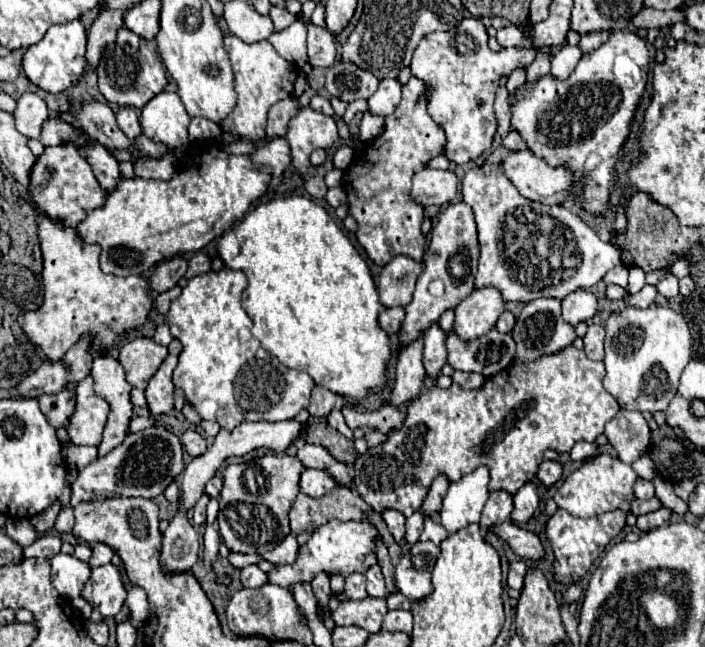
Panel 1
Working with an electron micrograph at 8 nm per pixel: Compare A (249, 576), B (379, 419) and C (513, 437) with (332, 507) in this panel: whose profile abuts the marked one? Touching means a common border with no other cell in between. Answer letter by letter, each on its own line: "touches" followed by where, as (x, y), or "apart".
A: apart
B: apart
C: touches (362, 498)

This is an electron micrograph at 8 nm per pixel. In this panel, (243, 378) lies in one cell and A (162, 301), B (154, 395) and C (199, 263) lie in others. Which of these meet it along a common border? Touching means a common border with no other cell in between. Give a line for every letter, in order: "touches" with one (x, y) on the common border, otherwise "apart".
A: touches (172, 300)
B: touches (172, 374)
C: touches (199, 275)

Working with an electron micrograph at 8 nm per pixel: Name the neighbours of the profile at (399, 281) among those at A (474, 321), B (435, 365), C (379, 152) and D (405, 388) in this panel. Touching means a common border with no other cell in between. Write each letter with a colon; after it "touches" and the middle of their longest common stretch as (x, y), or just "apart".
A: apart
B: apart
C: touches (402, 255)
D: apart

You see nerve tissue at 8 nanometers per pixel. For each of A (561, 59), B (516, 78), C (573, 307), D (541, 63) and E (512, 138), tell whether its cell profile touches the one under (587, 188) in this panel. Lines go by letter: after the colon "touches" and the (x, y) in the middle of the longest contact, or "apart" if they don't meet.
A: touches (570, 72)
B: touches (517, 87)
C: apart
D: touches (536, 78)
E: touches (520, 137)

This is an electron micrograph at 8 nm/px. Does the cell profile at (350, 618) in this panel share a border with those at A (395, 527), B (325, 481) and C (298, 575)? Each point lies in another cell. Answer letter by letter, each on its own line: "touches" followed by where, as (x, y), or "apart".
A: apart
B: apart
C: apart

